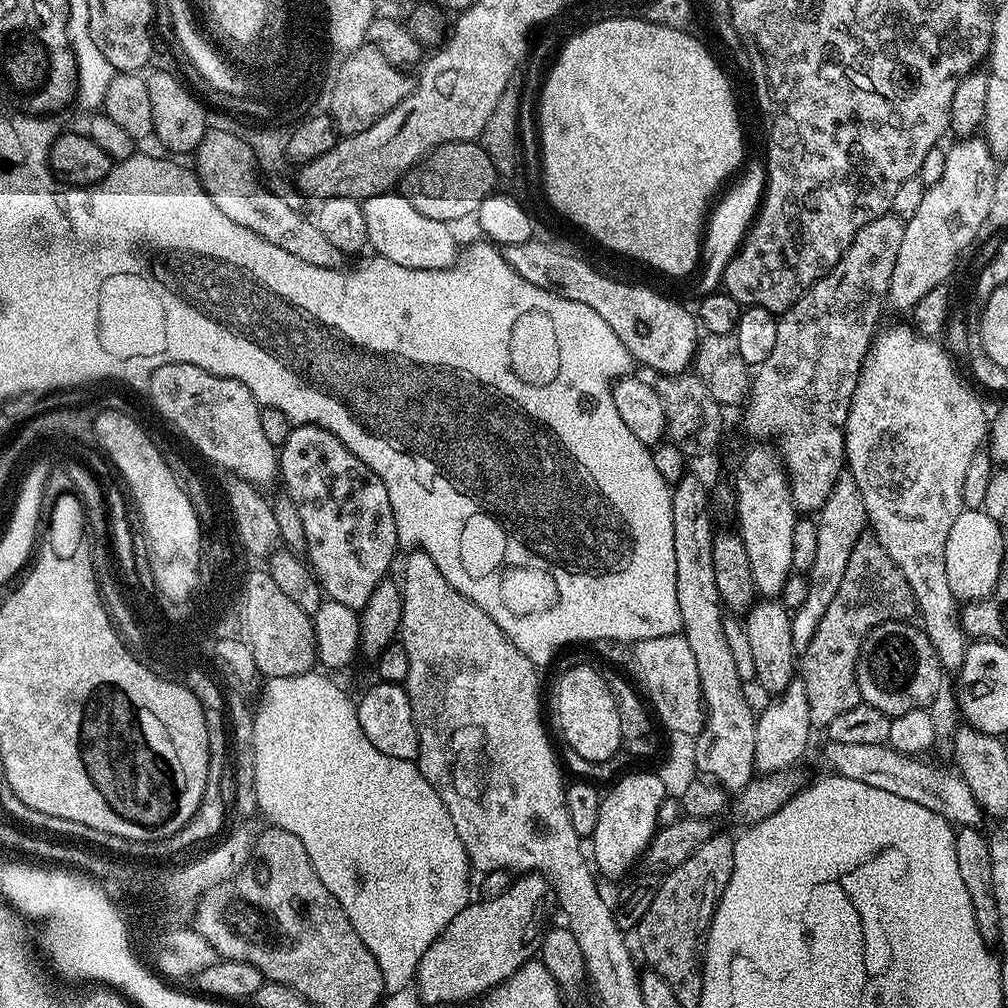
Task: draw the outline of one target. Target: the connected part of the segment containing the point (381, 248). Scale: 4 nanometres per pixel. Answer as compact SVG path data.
M399 191L383 192L362 203L366 217L366 234L371 251L398 266L414 270L442 270L451 268L458 259L456 236L443 220L426 218L426 214L414 210L408 199Z

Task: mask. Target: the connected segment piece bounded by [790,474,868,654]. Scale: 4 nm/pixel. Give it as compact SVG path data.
M841 474L834 482L834 490L830 490L830 498L814 516L818 526L818 546L814 553L814 566L806 573L810 594L806 594L802 606L791 613L792 625L790 634L794 636L794 650L803 654L806 646L810 646L810 638L814 638L814 630L818 630L818 622L826 615L826 609L834 594L838 594L838 586L842 586L842 577L846 574L846 566L850 566L850 553L860 536L865 535L868 528L868 511L866 502L862 502L862 490L858 490L858 482L854 482L851 474Z

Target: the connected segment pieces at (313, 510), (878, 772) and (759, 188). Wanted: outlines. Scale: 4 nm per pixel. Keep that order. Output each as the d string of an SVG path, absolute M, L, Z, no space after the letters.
M297 424L290 438L278 448L278 476L286 487L286 495L298 506L302 526L306 530L306 553L312 575L320 583L327 599L361 610L370 601L374 588L389 575L388 567L396 556L398 541L394 510L386 486L366 462L362 462L330 430L317 424Z
M828 742L824 748L824 764L835 775L854 778L854 782L866 782L866 786L878 786L898 798L918 802L926 810L934 810L953 826L976 826L982 820L982 813L970 786L955 771L947 772L934 764L927 764L924 758L908 756L905 752L894 750L891 746L846 746L846 742Z
M760 155L745 161L740 177L723 193L724 198L711 209L706 224L706 229L701 243L701 263L704 272L698 280L699 295L705 296L712 291L717 291L723 281L726 266L730 258L739 251L747 236L752 221L760 209L760 201L763 199L764 189L767 187L767 163Z

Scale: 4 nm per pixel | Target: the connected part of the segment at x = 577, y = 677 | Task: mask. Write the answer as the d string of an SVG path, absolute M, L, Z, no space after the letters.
M576 664L556 684L556 720L566 743L576 756L592 764L604 764L622 748L622 722L614 694L603 671L588 664Z

